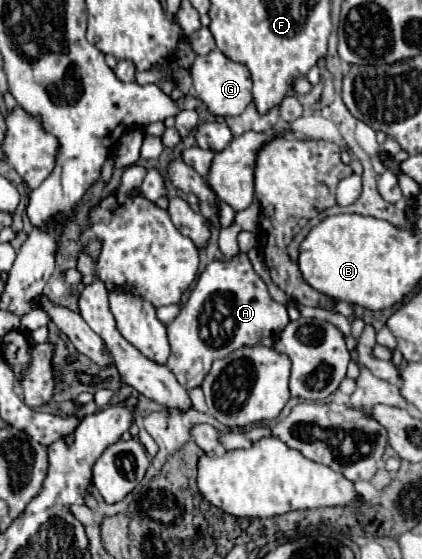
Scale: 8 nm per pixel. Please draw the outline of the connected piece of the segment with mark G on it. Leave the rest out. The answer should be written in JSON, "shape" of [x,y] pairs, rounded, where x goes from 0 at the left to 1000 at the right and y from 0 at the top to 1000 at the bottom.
{"shape":[[[505,89],[505,93],[486,97],[486,100],[467,100],[457,118],[453,118],[453,140],[457,140],[467,175],[509,208],[562,208],[600,179],[600,168],[595,168],[600,150],[595,150],[590,122],[581,114],[543,107],[519,89]]]}

